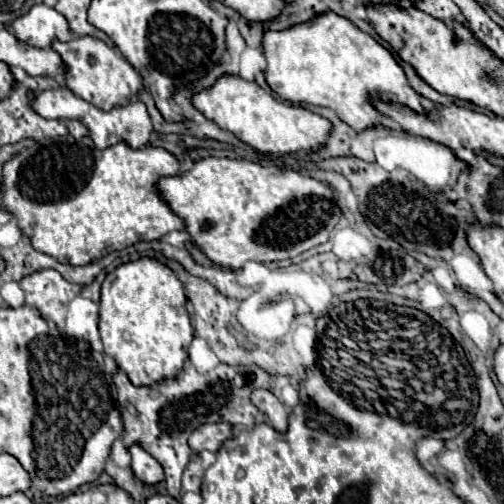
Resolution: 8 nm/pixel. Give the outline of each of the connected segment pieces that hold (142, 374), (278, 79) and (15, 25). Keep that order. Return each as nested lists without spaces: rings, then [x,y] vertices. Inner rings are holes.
[[[143,257],[129,261],[113,269],[101,285],[101,311],[99,311],[99,333],[105,353],[115,359],[117,367],[127,373],[129,381],[137,387],[153,385],[157,381],[175,377],[187,359],[187,349],[193,339],[193,325],[185,309],[187,297],[177,275],[161,261]]]
[[[333,11],[319,13],[313,19],[305,23],[297,23],[283,31],[265,31],[261,45],[263,45],[263,55],[267,61],[265,81],[281,99],[291,101],[291,103],[311,103],[311,105],[329,107],[337,113],[341,121],[345,121],[357,131],[379,125],[379,113],[369,103],[369,99],[373,97],[379,97],[383,101],[403,103],[417,113],[425,111],[419,103],[419,93],[409,87],[407,77],[401,65],[395,61],[395,57],[383,45],[379,45],[369,33],[359,31],[349,19]]]
[[[37,3],[27,13],[19,15],[9,25],[9,29],[19,41],[33,47],[43,47],[43,49],[51,47],[51,41],[55,37],[59,41],[71,39],[71,29],[65,17],[45,3]]]

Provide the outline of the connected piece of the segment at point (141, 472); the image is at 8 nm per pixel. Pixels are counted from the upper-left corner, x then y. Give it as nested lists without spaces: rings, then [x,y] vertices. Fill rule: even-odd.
[[[137,443],[129,447],[129,453],[133,457],[131,459],[131,469],[133,469],[133,473],[135,473],[137,479],[141,479],[147,485],[153,485],[153,483],[163,481],[163,477],[165,477],[163,467],[161,467],[161,463],[151,453],[147,453]]]

